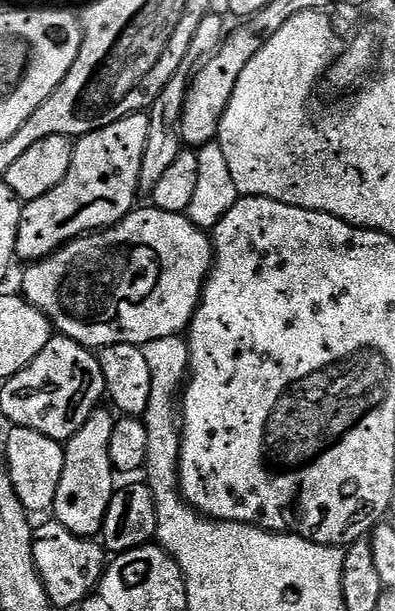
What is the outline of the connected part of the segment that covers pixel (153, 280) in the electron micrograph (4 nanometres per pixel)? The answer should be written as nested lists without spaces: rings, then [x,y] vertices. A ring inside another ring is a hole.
[[[154,207],[136,208],[134,211],[121,218],[117,224],[108,229],[101,229],[87,234],[86,237],[78,237],[70,241],[68,245],[62,245],[56,253],[50,253],[48,257],[42,257],[39,261],[30,262],[23,273],[22,296],[33,307],[37,307],[51,320],[52,326],[62,336],[73,339],[78,345],[85,345],[92,351],[104,349],[106,345],[137,345],[142,347],[145,343],[153,343],[153,339],[165,339],[166,337],[178,337],[191,324],[191,317],[199,308],[199,298],[203,295],[203,287],[207,284],[207,275],[211,272],[213,260],[213,241],[204,230],[195,226],[190,218],[182,213],[170,213]]]

